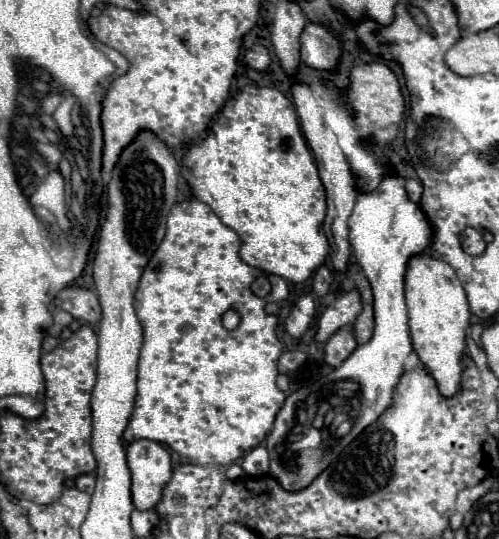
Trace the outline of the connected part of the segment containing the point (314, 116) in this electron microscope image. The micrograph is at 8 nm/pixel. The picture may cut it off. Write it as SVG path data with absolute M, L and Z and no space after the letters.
M296 82L292 86L292 96L294 96L294 106L296 106L296 112L298 112L298 118L300 118L300 126L302 126L302 132L312 148L312 154L314 158L318 160L318 172L320 172L320 180L326 188L326 198L328 198L328 214L326 214L326 220L324 220L324 232L328 236L328 242L330 242L330 256L332 256L332 264L336 268L336 272L344 273L348 267L350 258L350 244L348 241L348 218L354 210L354 204L356 204L356 196L358 196L358 190L356 190L356 184L354 184L354 178L352 178L352 170L346 162L346 156L344 152L340 150L338 142L336 142L336 136L332 134L332 130L324 124L324 118L322 118L322 108L318 106L318 102L314 100L312 96L312 90L310 86L306 84L300 84Z

